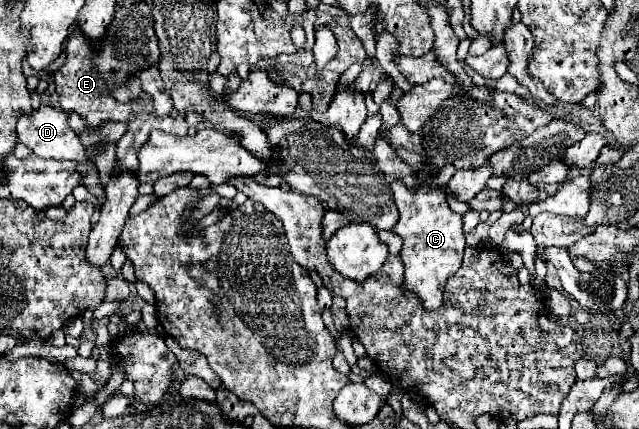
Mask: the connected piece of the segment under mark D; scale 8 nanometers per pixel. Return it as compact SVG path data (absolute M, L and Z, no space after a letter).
M42 107L38 111L34 111L32 115L24 115L20 117L18 123L18 143L24 143L26 147L30 147L38 157L50 157L50 159L68 159L76 163L76 169L80 171L80 175L84 175L84 179L80 181L80 185L84 185L88 189L88 193L92 193L96 197L96 207L102 207L106 203L106 193L102 189L100 177L98 177L98 169L92 161L88 161L84 147L80 143L78 133L68 125L68 115L60 109L50 109L50 107Z

